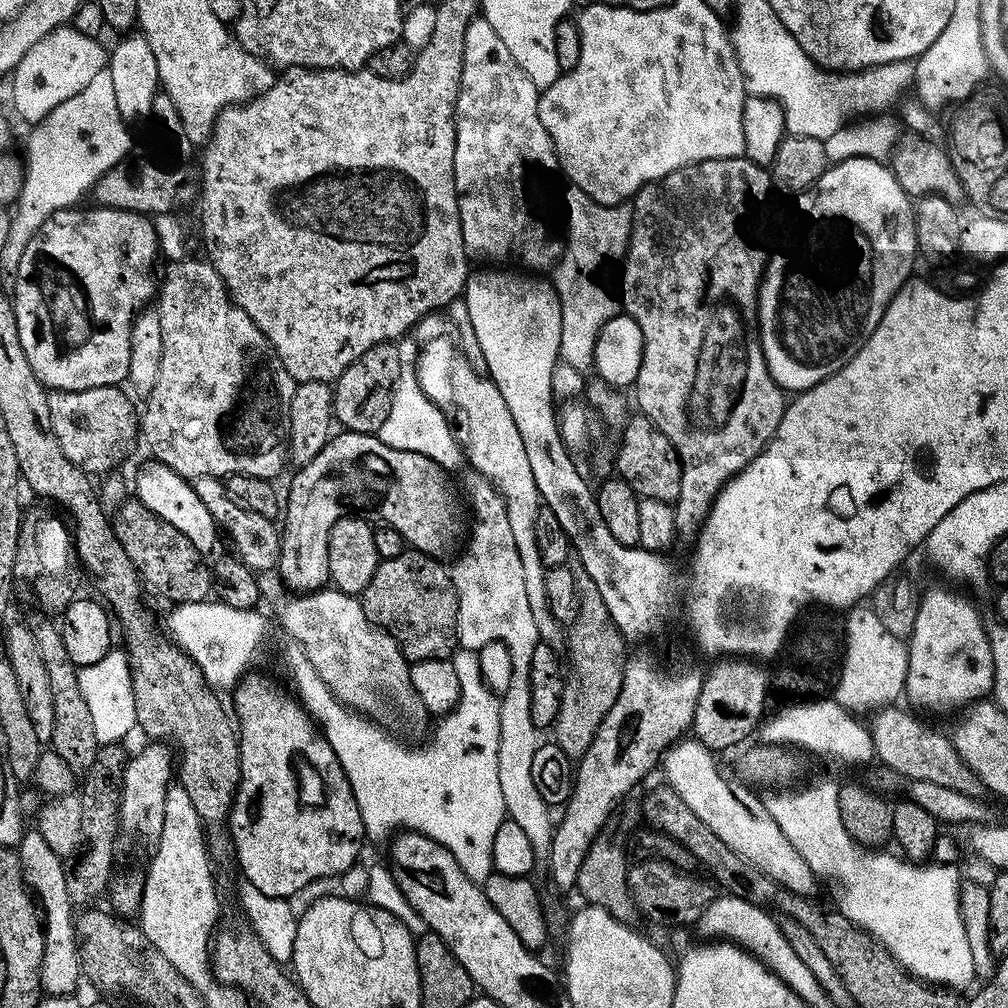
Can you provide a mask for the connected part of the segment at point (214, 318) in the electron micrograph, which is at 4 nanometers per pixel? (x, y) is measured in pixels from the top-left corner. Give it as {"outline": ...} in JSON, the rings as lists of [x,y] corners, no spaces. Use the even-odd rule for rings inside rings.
{"outline":[[[180,258],[175,262],[169,263],[172,264],[164,272],[164,285],[159,285],[158,288],[158,300],[160,296],[160,308],[158,307],[158,315],[160,318],[160,325],[162,326],[162,358],[160,359],[160,365],[158,366],[158,378],[154,382],[154,390],[150,390],[150,394],[143,401],[144,412],[142,408],[142,415],[138,420],[138,432],[144,440],[148,443],[148,448],[153,452],[155,459],[159,463],[170,466],[170,470],[174,470],[178,475],[185,478],[195,478],[197,476],[215,476],[217,478],[227,478],[229,476],[257,476],[263,480],[272,480],[276,478],[276,475],[283,470],[284,464],[286,465],[286,437],[288,434],[288,425],[284,423],[288,418],[288,411],[290,410],[290,398],[294,394],[296,389],[297,381],[293,380],[292,376],[286,370],[286,366],[282,366],[282,362],[276,356],[275,350],[272,348],[271,342],[262,334],[262,330],[258,330],[258,326],[250,318],[250,314],[246,314],[246,310],[242,310],[236,303],[232,300],[232,297],[228,295],[228,289],[224,287],[222,278],[214,270],[214,266],[209,264],[207,259],[200,258],[200,260],[188,260],[189,258]]]}

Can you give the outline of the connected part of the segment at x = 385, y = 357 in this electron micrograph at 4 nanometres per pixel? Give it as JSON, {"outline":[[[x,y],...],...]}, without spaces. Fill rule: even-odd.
{"outline":[[[385,342],[370,346],[334,382],[332,410],[334,420],[349,432],[379,433],[386,414],[390,414],[392,391],[400,373],[400,350],[395,343]]]}

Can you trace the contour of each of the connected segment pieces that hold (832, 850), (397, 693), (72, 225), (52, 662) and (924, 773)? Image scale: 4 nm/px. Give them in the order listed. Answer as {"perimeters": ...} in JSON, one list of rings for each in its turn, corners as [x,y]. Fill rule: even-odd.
{"perimeters":[[[[820,780],[813,788],[804,788],[801,792],[780,792],[777,796],[767,797],[768,813],[772,815],[774,822],[778,824],[782,830],[782,834],[784,834],[790,842],[790,846],[794,846],[794,850],[798,850],[798,854],[802,854],[802,858],[810,866],[810,870],[816,873],[817,877],[824,879],[825,876],[828,880],[837,880],[837,882],[840,883],[840,905],[838,905],[838,908],[843,916],[852,921],[853,924],[858,925],[859,928],[864,929],[865,932],[869,932],[905,970],[927,983],[951,988],[953,990],[961,990],[960,988],[966,987],[971,980],[975,981],[977,974],[974,970],[974,958],[970,954],[970,942],[966,942],[966,930],[962,922],[962,914],[960,913],[962,879],[960,880],[959,867],[957,867],[956,864],[940,864],[937,862],[928,862],[923,866],[917,866],[915,863],[909,862],[899,855],[896,855],[896,857],[891,856],[888,852],[880,852],[884,850],[869,850],[865,848],[863,844],[856,843],[854,838],[850,838],[846,826],[842,826],[842,814],[838,814],[839,793],[840,790],[837,781]]],[[[326,586],[316,592],[290,596],[290,599],[279,606],[278,618],[283,628],[289,632],[287,635],[304,648],[308,660],[316,668],[320,678],[341,703],[370,718],[386,730],[392,730],[396,723],[400,723],[404,730],[412,730],[428,718],[427,708],[412,685],[411,665],[403,649],[388,632],[377,628],[366,618],[357,597]]],[[[84,206],[64,208],[60,212],[53,212],[46,222],[30,238],[30,242],[24,247],[22,258],[14,270],[16,276],[16,292],[11,293],[12,309],[16,315],[18,326],[18,338],[22,342],[22,350],[26,354],[26,362],[30,362],[30,370],[34,370],[36,377],[44,383],[49,390],[61,392],[77,392],[78,390],[90,390],[91,388],[111,388],[120,386],[128,379],[128,367],[130,366],[130,338],[132,337],[132,321],[138,315],[141,307],[140,299],[153,299],[154,284],[152,288],[152,267],[156,264],[156,256],[161,255],[160,243],[156,237],[156,225],[147,215],[138,212],[127,212],[117,208],[101,208],[92,206],[87,212]]],[[[48,620],[34,624],[38,654],[42,654],[42,666],[46,666],[46,678],[50,678],[50,694],[54,697],[54,730],[50,741],[51,751],[58,754],[70,766],[73,772],[84,774],[96,760],[98,741],[94,734],[94,722],[90,719],[90,709],[86,707],[86,698],[78,686],[78,669],[66,654],[66,642],[63,631]]],[[[901,706],[883,707],[873,711],[870,718],[872,721],[867,721],[868,736],[872,740],[872,751],[875,759],[881,765],[890,770],[894,770],[897,776],[905,781],[910,780],[925,780],[926,782],[938,782],[938,786],[950,786],[950,790],[958,790],[958,794],[966,794],[967,796],[983,797],[986,789],[984,783],[978,778],[978,774],[974,774],[974,770],[970,770],[970,766],[966,766],[966,762],[956,753],[956,748],[953,747],[951,739],[947,735],[942,736],[938,732],[934,732],[930,728],[924,728],[924,724],[913,714],[907,707]]]]}

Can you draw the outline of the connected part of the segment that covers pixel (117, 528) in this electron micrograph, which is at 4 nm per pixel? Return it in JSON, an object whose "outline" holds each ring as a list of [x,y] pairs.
{"outline":[[[128,498],[114,512],[114,531],[122,550],[140,573],[140,579],[161,592],[173,605],[203,604],[213,595],[212,568],[209,561],[170,522],[158,518],[142,501]]]}

